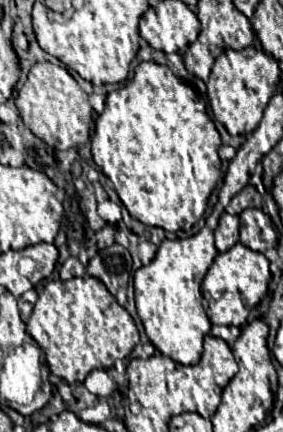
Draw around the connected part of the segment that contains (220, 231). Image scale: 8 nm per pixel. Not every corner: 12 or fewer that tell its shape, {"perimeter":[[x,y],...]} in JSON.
{"perimeter":[[223,212],[215,228],[215,248],[239,242],[239,216]]}

